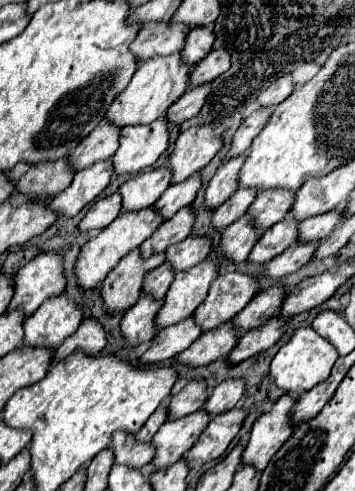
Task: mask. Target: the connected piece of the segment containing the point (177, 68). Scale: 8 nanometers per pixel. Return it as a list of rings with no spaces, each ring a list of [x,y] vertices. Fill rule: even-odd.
[[[179,53],[143,61],[137,67],[135,75],[131,77],[129,85],[111,101],[111,105],[105,113],[105,123],[113,123],[115,127],[121,129],[127,125],[149,125],[149,123],[153,123],[153,119],[163,117],[167,107],[187,91],[189,71],[191,71],[191,67],[181,65]]]

